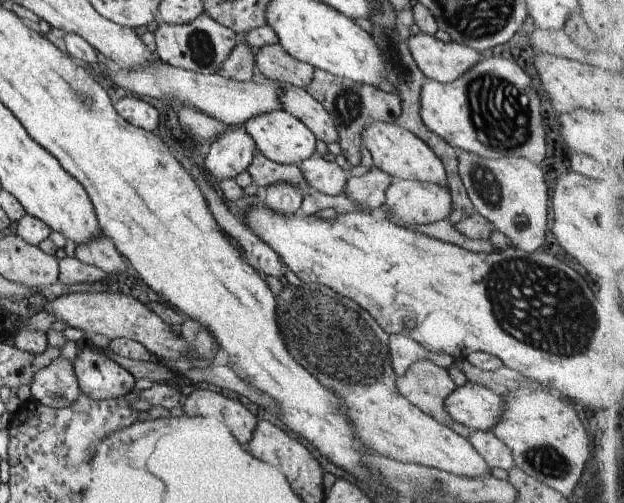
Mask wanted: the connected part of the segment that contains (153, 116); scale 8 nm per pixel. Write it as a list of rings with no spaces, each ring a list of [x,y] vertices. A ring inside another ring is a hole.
[[[129,95],[127,98],[119,100],[114,108],[123,120],[133,126],[142,128],[142,130],[146,130],[146,132],[153,131],[160,124],[158,110],[152,104],[140,100],[140,98],[132,98]]]

